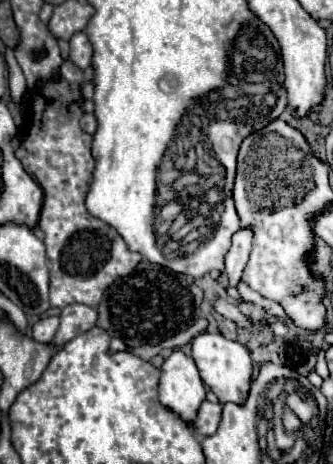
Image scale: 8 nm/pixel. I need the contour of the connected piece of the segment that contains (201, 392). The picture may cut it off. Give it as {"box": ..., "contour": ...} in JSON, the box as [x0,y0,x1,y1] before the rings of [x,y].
{"box":[159,348,205,422],"contour":[[[175,348],[161,366],[159,400],[187,422],[195,418],[199,404],[205,400],[205,384],[199,368],[181,348]]]}

